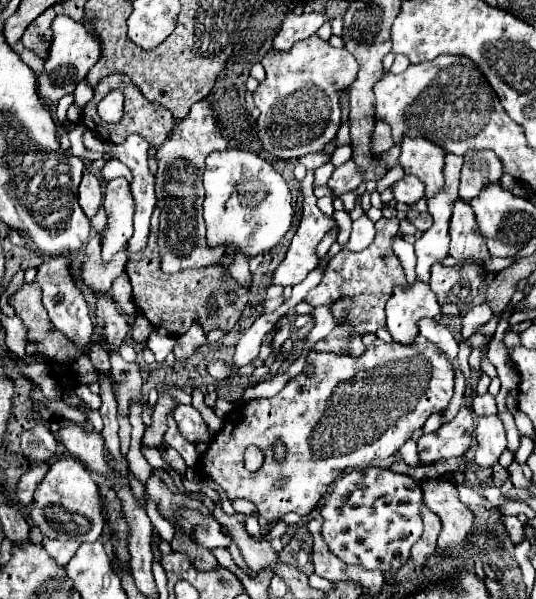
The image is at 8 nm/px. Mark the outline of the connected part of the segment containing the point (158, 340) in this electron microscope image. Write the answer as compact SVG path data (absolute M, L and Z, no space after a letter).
M152 327L148 335L148 349L154 353L156 361L164 361L172 351L174 343L176 343L176 337L170 335L164 327Z

